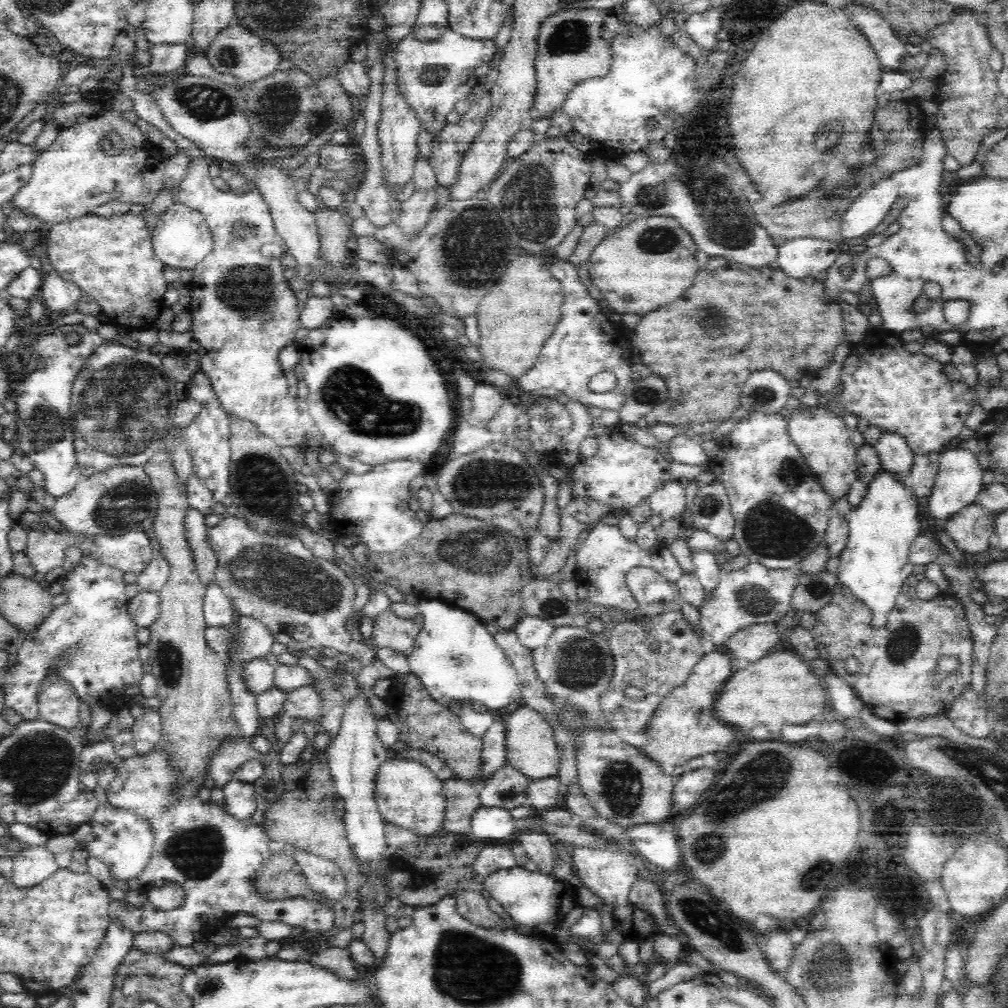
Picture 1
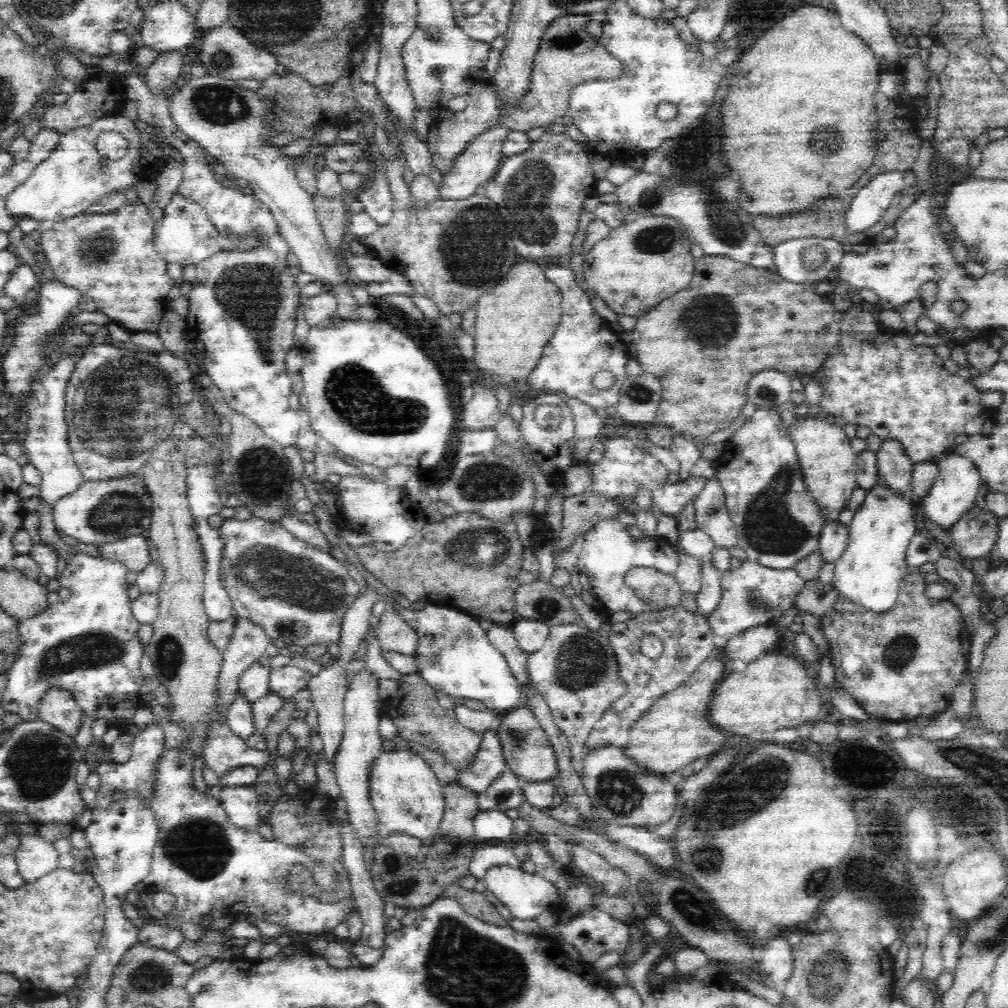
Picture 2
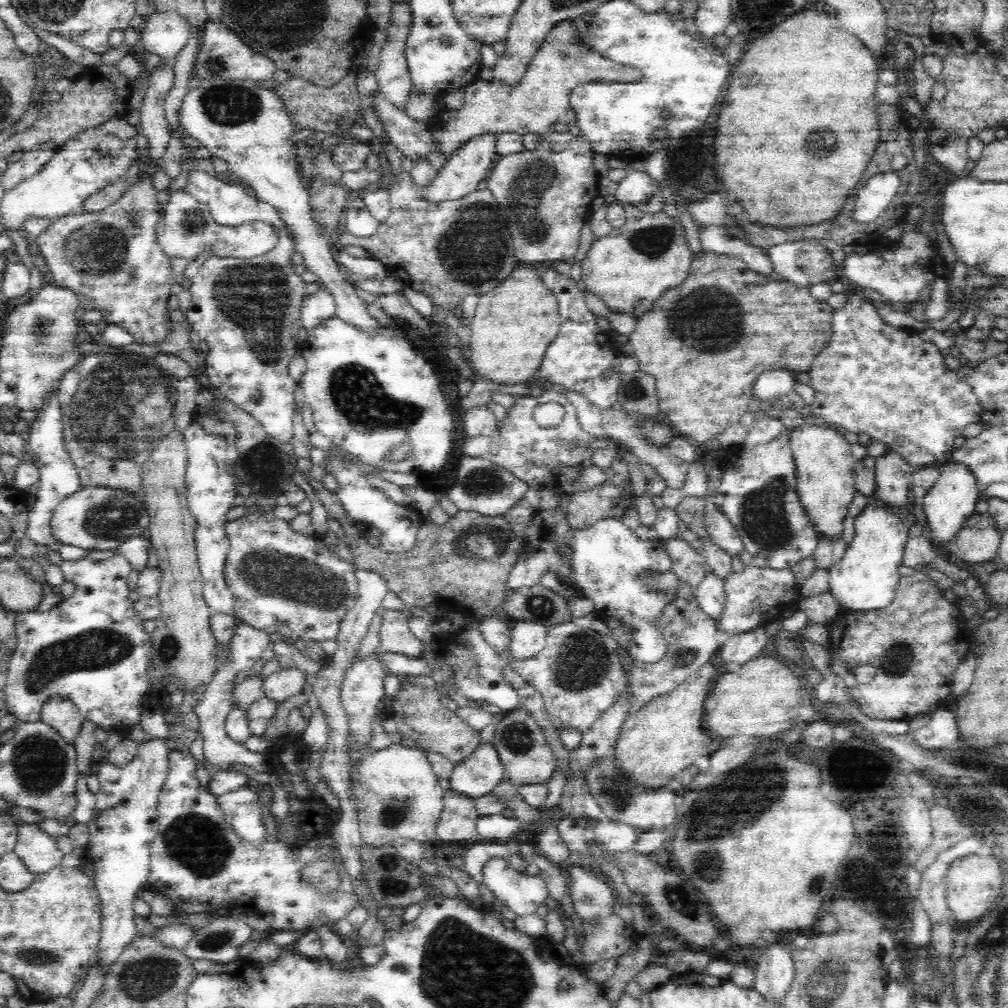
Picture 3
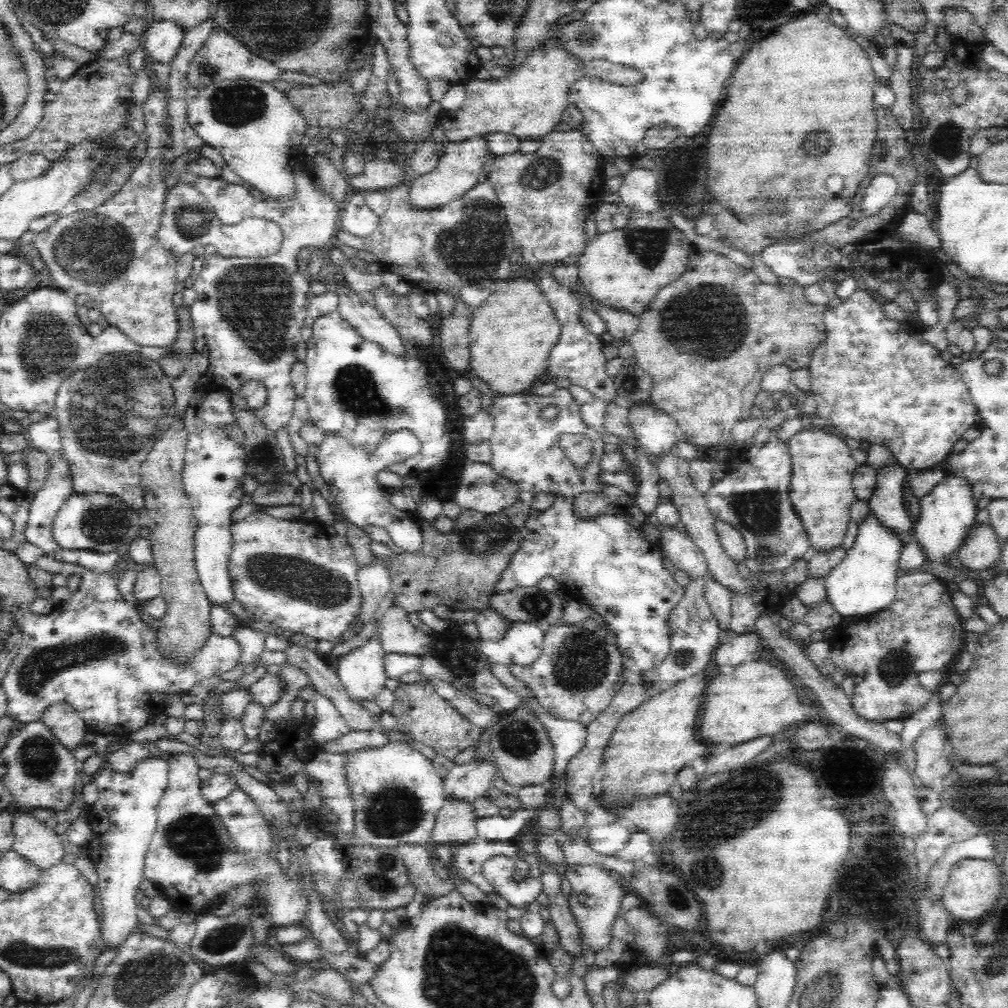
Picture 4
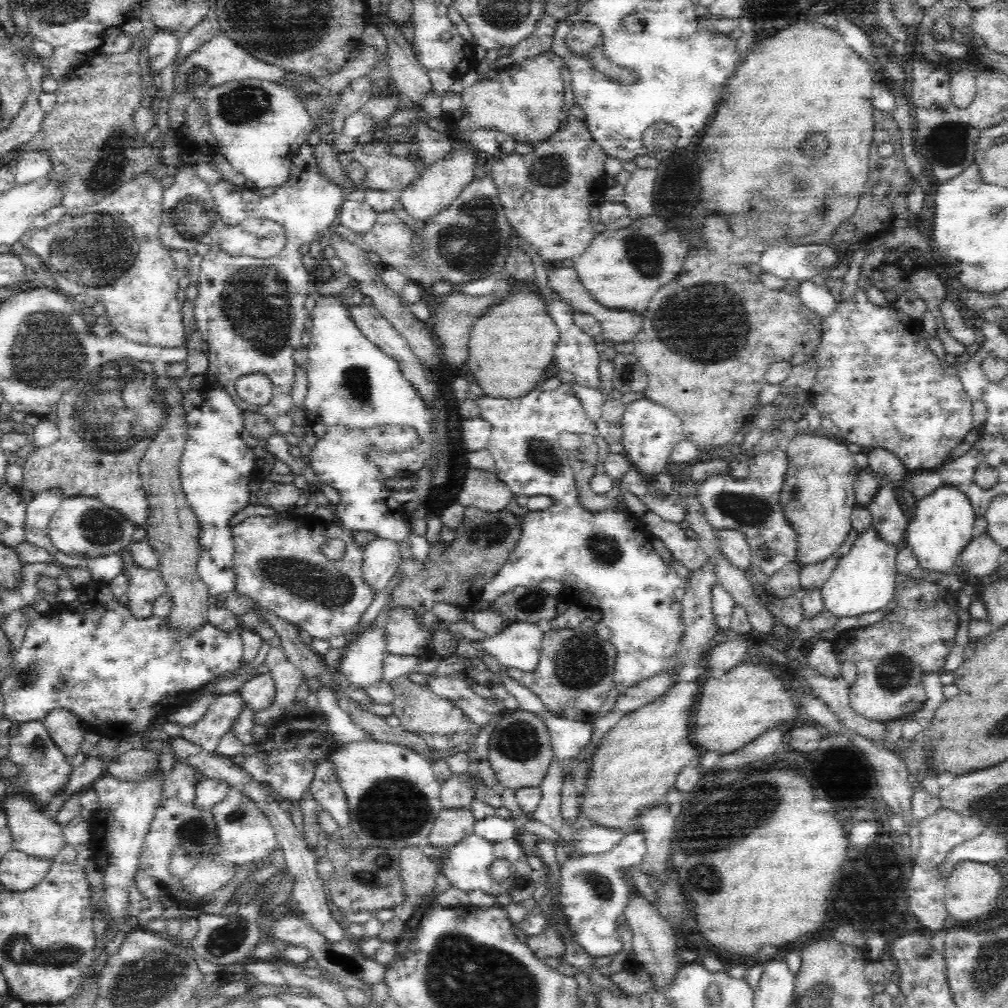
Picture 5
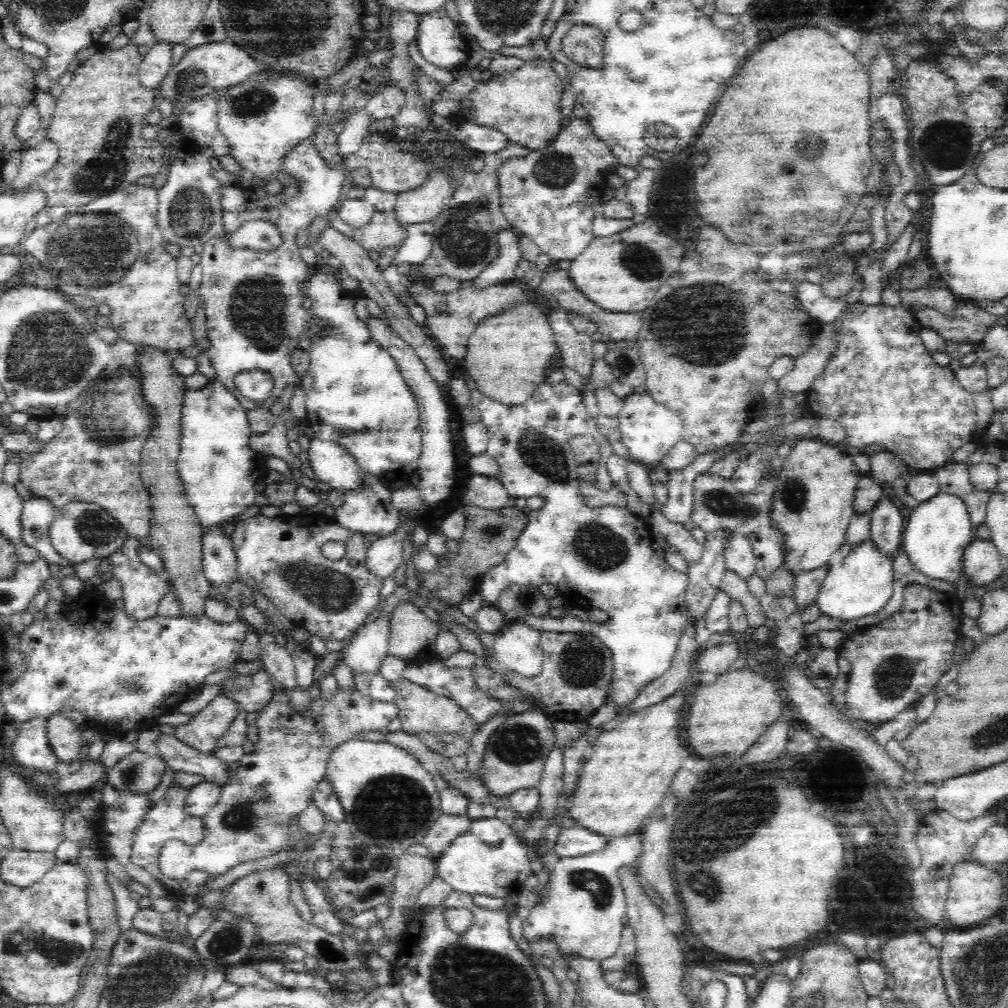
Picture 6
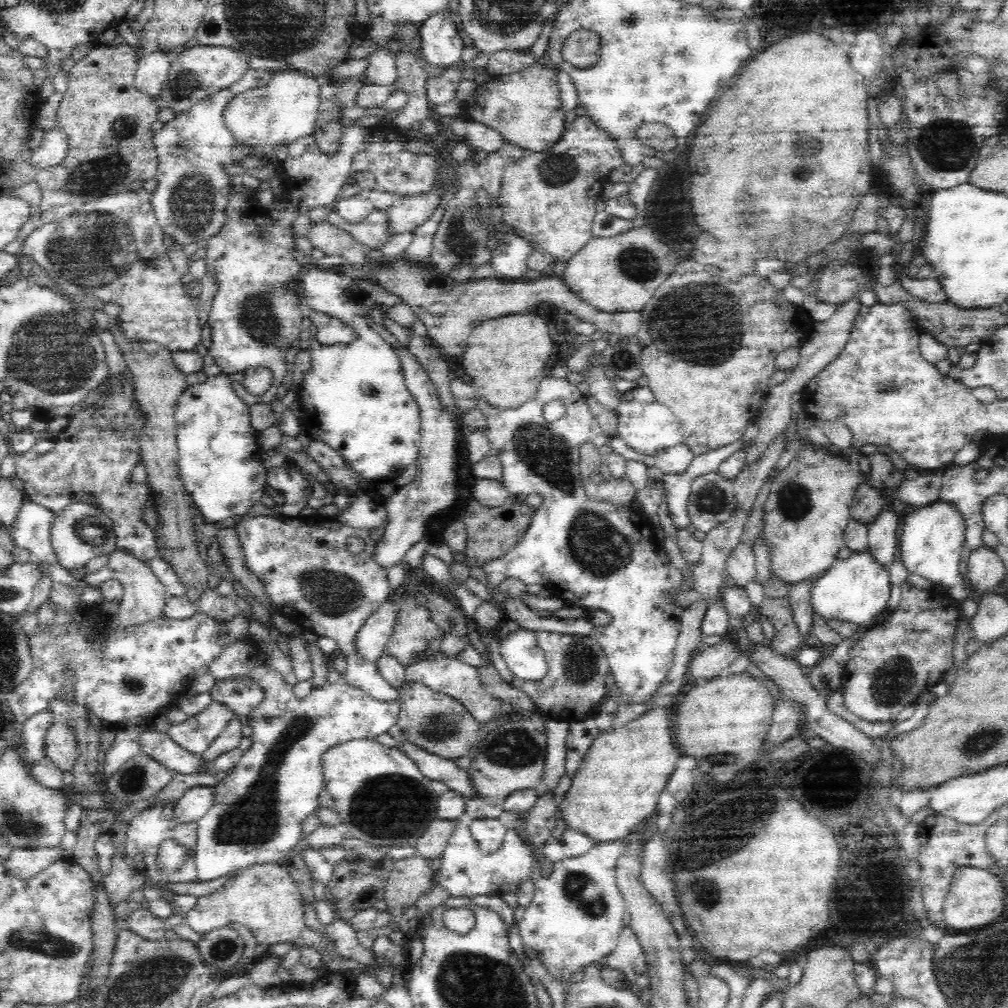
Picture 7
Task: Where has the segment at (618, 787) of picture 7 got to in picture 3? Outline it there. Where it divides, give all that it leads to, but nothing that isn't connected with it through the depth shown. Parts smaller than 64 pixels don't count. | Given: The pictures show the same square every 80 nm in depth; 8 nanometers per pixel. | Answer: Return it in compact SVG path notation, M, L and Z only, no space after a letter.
M715 660L706 662L690 674L682 685L657 696L631 715L628 722L625 720L612 753L629 778L650 788L666 786L668 778L676 778L676 774L694 764L698 756L708 756L716 750L710 748L714 739L704 732L702 717L712 680L718 674L718 663Z

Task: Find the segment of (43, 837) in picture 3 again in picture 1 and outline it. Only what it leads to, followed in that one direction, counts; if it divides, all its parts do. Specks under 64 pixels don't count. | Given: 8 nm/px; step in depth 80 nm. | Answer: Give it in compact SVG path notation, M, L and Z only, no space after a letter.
M29 845L13 858L10 881L18 889L34 888L43 880L50 878L58 869L55 855L50 853L45 845Z

